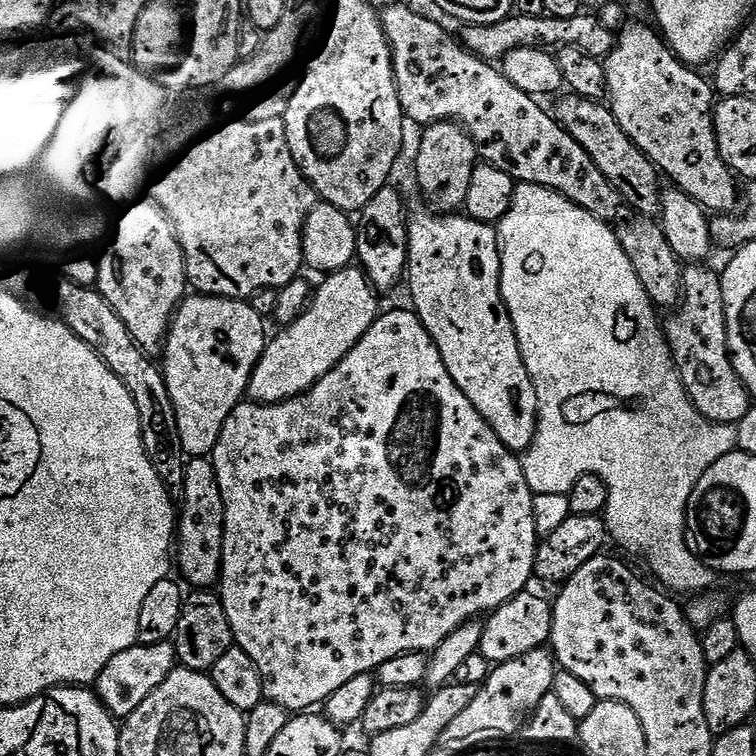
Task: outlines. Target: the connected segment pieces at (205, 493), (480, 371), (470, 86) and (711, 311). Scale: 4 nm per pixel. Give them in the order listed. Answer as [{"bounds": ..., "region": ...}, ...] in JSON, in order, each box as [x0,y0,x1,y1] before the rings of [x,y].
[{"bounds":[178,458,224,590],"region":[[[196,458],[189,463],[182,489],[184,508],[178,514],[178,568],[196,590],[219,585],[224,567],[224,499],[218,486],[216,465],[211,459]]]},{"bounds":[406,214,540,454],"region":[[[467,214],[431,215],[426,217],[421,224],[413,223],[408,234],[408,270],[406,276],[410,284],[412,280],[413,305],[411,304],[411,307],[414,309],[416,317],[426,326],[430,338],[434,338],[434,342],[442,354],[442,362],[446,362],[446,370],[450,370],[450,378],[454,378],[458,390],[462,390],[462,394],[466,394],[466,398],[470,398],[474,410],[478,410],[478,414],[482,414],[482,418],[492,427],[494,434],[498,434],[498,438],[511,452],[523,454],[535,442],[540,411],[538,410],[538,394],[534,390],[534,382],[526,370],[526,362],[522,358],[522,350],[518,346],[518,334],[514,330],[514,322],[510,318],[508,307],[505,306],[502,298],[502,290],[500,289],[500,238],[497,229],[491,224],[473,220]]]},{"bounds":[382,4,626,222],"region":[[[396,4],[393,8],[383,9],[382,19],[394,59],[397,65],[402,66],[398,83],[402,89],[404,111],[413,125],[455,122],[463,126],[476,141],[482,149],[483,159],[489,165],[510,174],[520,184],[533,184],[561,192],[567,200],[605,222],[619,221],[625,215],[626,202],[622,194],[618,194],[610,178],[606,178],[606,174],[594,166],[594,158],[590,158],[590,154],[578,146],[574,137],[561,126],[559,119],[540,105],[543,103],[537,97],[526,94],[526,90],[518,90],[518,86],[514,86],[514,82],[510,82],[510,78],[506,78],[495,63],[476,56],[457,37],[455,40],[438,21],[431,20],[428,14],[415,7],[403,8]]]},{"bounds":[666,266,750,426],"region":[[[688,266],[684,270],[684,294],[682,303],[671,313],[672,316],[666,320],[666,335],[668,337],[668,345],[672,351],[672,355],[676,357],[676,366],[680,369],[680,377],[688,391],[688,397],[694,402],[694,406],[708,420],[714,421],[716,424],[730,424],[733,426],[739,425],[742,418],[746,418],[750,407],[750,397],[748,387],[743,384],[738,378],[738,374],[732,365],[732,355],[728,352],[728,327],[726,326],[726,310],[724,309],[724,299],[722,298],[722,286],[720,285],[720,276],[717,273],[712,273],[710,269],[704,268],[708,266]]]}]

